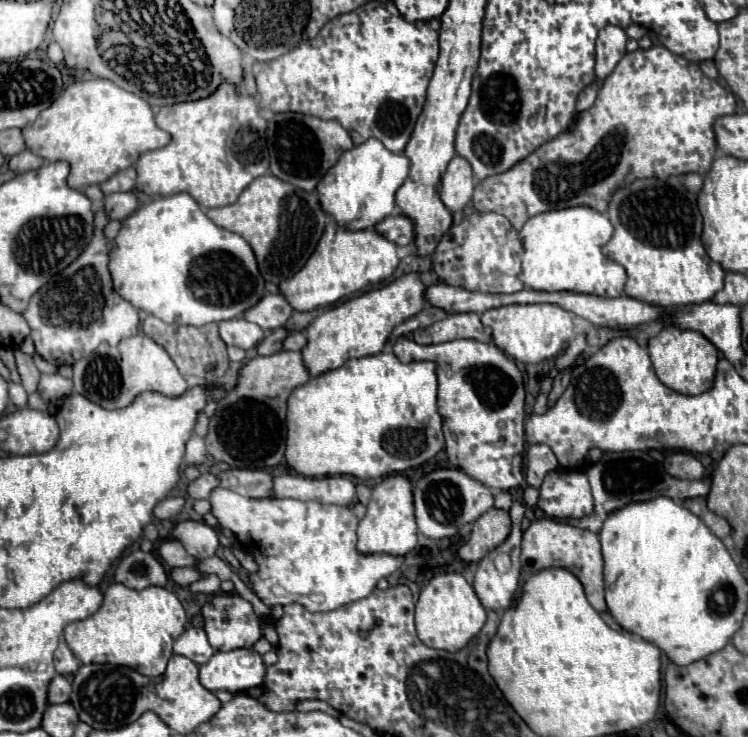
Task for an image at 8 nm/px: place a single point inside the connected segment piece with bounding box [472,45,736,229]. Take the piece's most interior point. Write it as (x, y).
(652, 118)

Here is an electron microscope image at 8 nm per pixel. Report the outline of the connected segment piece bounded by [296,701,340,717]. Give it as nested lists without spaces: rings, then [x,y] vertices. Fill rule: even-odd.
[[[300,701],[296,709],[298,709],[298,711],[324,711],[324,713],[328,713],[328,715],[332,715],[332,717],[340,717],[340,713],[338,713],[336,709],[332,709],[332,707],[330,707],[328,703],[324,703],[324,701]]]

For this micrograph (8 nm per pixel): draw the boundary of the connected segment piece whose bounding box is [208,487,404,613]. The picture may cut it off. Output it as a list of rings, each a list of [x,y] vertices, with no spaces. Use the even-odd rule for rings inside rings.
[[[224,487],[214,489],[208,501],[212,503],[212,513],[216,515],[216,519],[218,519],[220,527],[234,531],[234,535],[240,539],[242,547],[244,547],[244,549],[252,549],[252,551],[248,551],[248,553],[252,553],[252,555],[256,557],[256,563],[258,563],[258,567],[260,567],[260,569],[258,569],[258,573],[250,575],[250,581],[252,581],[252,587],[254,587],[256,595],[262,599],[262,603],[264,603],[266,607],[274,607],[274,605],[288,605],[288,603],[300,603],[300,605],[304,605],[308,611],[314,611],[314,613],[316,613],[316,611],[332,611],[332,609],[338,609],[338,607],[348,605],[348,603],[352,603],[352,601],[358,601],[358,599],[368,597],[368,595],[376,589],[376,583],[378,583],[382,577],[392,575],[392,573],[394,573],[394,571],[402,565],[402,561],[404,561],[404,557],[398,557],[398,555],[374,555],[374,553],[360,553],[360,551],[356,549],[356,539],[358,539],[358,537],[356,537],[358,519],[356,519],[356,515],[354,515],[348,507],[322,505],[322,503],[318,503],[318,501],[298,501],[298,499],[252,501],[252,499],[246,499],[246,497],[242,497],[242,495],[234,493],[234,491],[230,491],[230,489],[224,489]]]

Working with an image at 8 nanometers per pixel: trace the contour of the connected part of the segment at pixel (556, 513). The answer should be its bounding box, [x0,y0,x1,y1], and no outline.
[538,471,594,517]

